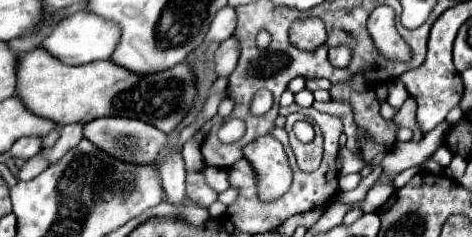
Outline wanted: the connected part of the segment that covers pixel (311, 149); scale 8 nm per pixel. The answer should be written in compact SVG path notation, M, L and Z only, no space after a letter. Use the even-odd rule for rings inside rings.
M293 113L286 117L284 129L288 133L289 143L296 158L298 167L305 172L315 171L323 157L323 134L319 126L315 127L313 143L303 144L294 135L292 127L300 120L300 113Z

